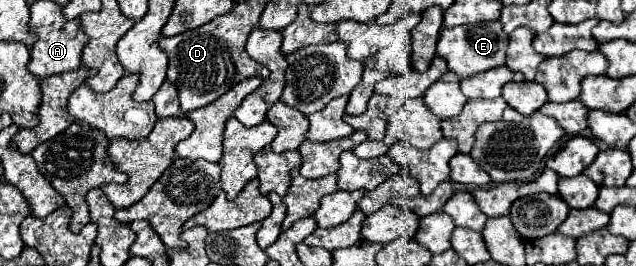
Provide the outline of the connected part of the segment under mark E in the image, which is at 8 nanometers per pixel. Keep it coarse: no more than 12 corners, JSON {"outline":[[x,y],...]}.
{"outline":[[502,24],[440,30],[436,54],[460,78],[504,66]]}

